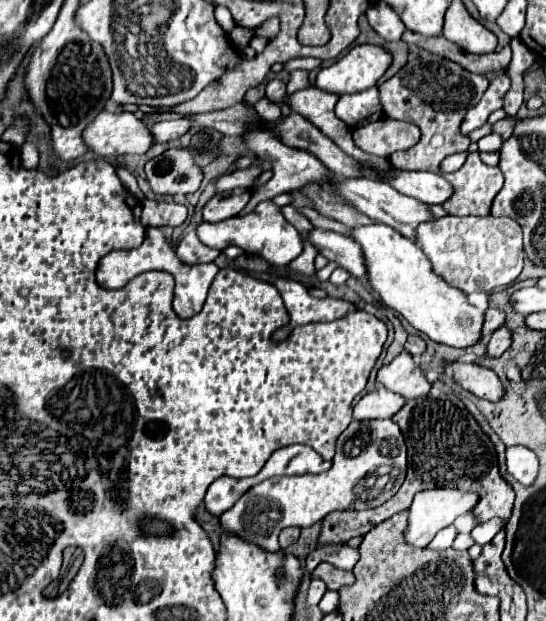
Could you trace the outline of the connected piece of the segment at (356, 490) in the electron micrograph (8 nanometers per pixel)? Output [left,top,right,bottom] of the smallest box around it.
[221,420,405,552]

